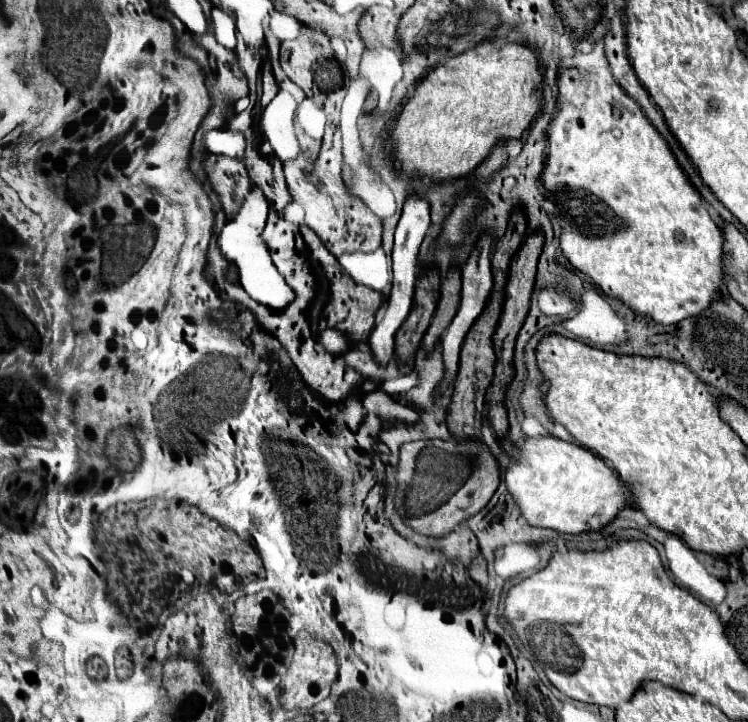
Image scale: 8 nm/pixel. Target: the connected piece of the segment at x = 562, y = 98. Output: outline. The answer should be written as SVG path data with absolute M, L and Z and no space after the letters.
M563 70L559 74L559 108L557 108L557 116L553 118L553 122L549 124L549 154L547 154L547 164L541 176L541 184L545 190L541 190L549 202L553 202L559 208L559 216L557 220L563 226L563 234L561 234L561 250L563 254L569 258L571 266L587 276L593 278L593 282L601 288L601 292L605 296L613 296L613 298L621 298L625 304L629 304L635 312L647 314L651 316L655 322L661 324L675 324L683 318L689 316L697 316L703 308L707 308L717 296L727 294L727 284L725 284L725 272L723 272L723 230L713 222L713 218L709 216L701 196L697 194L697 190L691 186L689 178L683 174L679 162L675 160L669 144L659 136L659 132L653 128L653 124L649 124L647 116L641 112L639 104L635 104L625 92L623 88L619 88L619 84L613 80L611 72L599 72L593 74L595 78L589 78L587 74L579 76L579 74L571 74L569 70Z

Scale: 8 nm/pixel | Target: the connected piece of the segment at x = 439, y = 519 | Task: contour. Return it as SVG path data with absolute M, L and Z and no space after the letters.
M423 440L423 442L411 442L411 444L403 446L399 476L403 476L403 478L409 476L411 482L417 482L417 486L407 492L407 496L409 496L407 498L407 520L409 520L409 524L415 530L419 530L421 534L445 536L451 530L455 530L463 520L471 518L481 508L485 508L485 504L489 502L489 498L493 496L493 492L497 490L497 486L501 482L501 468L499 468L499 462L493 456L491 448L483 440L477 440L477 442Z

